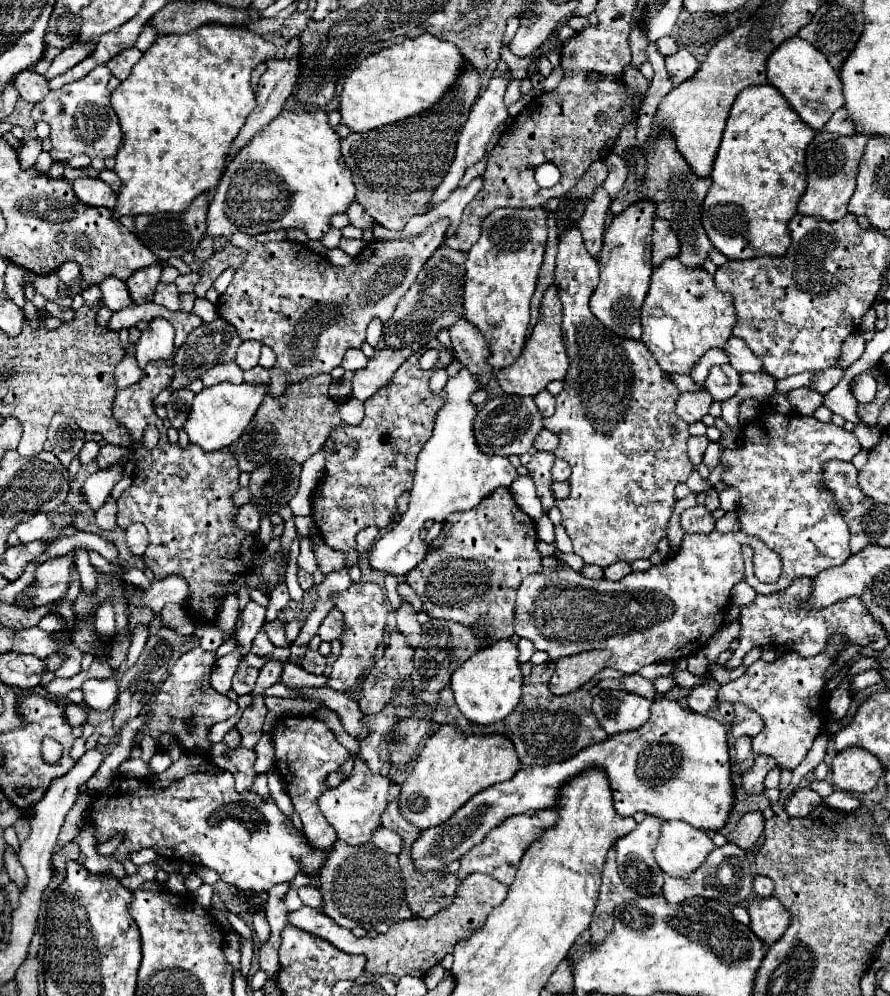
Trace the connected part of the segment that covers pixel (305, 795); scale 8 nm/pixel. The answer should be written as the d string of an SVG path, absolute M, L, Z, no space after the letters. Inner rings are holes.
M316 716L282 718L282 720L278 720L274 736L272 736L272 742L274 742L276 770L282 774L284 784L286 784L286 792L288 792L288 796L292 800L292 806L302 818L304 836L308 840L308 844L314 850L330 852L330 848L334 846L338 836L336 836L334 828L322 816L322 812L318 808L318 798L330 788L326 784L326 776L330 772L338 770L346 762L348 750L342 748L342 744L334 738L334 734L328 728L328 724L318 720Z

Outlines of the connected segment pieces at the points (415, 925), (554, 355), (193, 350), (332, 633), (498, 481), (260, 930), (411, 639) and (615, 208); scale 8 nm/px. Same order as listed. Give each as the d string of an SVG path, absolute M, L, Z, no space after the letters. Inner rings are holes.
M474 872L460 882L460 886L454 894L454 900L448 908L438 910L428 920L424 920L424 918L400 920L386 934L378 934L376 938L356 938L350 930L338 926L324 912L320 912L316 908L308 908L308 906L302 906L300 910L290 912L288 922L296 928L302 928L306 932L312 932L312 934L328 940L330 944L334 944L338 950L342 950L346 954L366 956L366 972L370 972L370 974L390 974L394 978L402 978L402 976L410 974L410 976L422 978L432 966L436 966L446 954L450 954L458 942L468 940L468 936L472 936L472 932L476 932L484 926L492 908L496 908L504 902L506 892L508 892L506 884L494 880L488 874Z
M552 284L542 298L542 306L540 306L540 320L534 326L534 332L530 336L530 340L526 342L522 354L518 356L518 360L500 370L496 374L496 380L500 384L500 388L506 394L516 394L516 396L536 396L538 392L542 392L550 382L554 380L564 380L566 378L566 370L568 370L568 356L566 356L566 348L562 342L562 302L558 298L558 286Z
M216 318L210 324L202 324L198 326L188 338L186 342L178 348L176 358L174 358L174 368L176 368L176 378L172 380L172 388L184 388L188 386L192 380L200 378L208 368L212 368L214 364L220 364L224 360L234 360L236 356L236 348L242 344L242 338L236 334L236 330L232 328L232 324L228 324L222 318Z
M332 608L332 612L324 618L318 636L324 642L334 642L334 640L342 640L344 634L344 616L338 612L338 608Z
M462 368L458 376L448 378L444 390L448 394L448 400L436 416L432 438L418 456L408 512L394 528L390 528L390 532L374 542L372 550L368 552L368 564L372 570L380 570L392 576L408 574L420 560L424 560L428 552L428 544L419 536L426 520L444 522L444 518L452 512L472 510L476 508L476 504L480 504L484 496L490 496L494 488L510 486L518 478L518 472L508 462L508 458L486 456L476 448L472 432L476 406L468 398L472 392L478 390L478 380L468 372L468 368Z
M262 906L254 910L254 930L256 930L258 940L264 944L270 936L270 926L268 926L268 920L266 920L266 914L264 914Z
M402 602L402 606L396 610L396 622L398 622L398 630L404 634L406 644L410 648L418 648L420 646L420 624L416 620L416 610Z
M648 44L648 62L652 64L656 76L652 78L652 86L646 92L644 104L640 108L638 114L638 132L636 132L636 140L632 144L632 148L638 148L642 152L642 156L646 158L646 174L644 178L638 180L636 176L636 158L632 156L632 148L626 150L626 166L628 166L628 178L624 182L624 188L618 192L618 196L614 198L610 212L612 214L620 214L626 206L640 202L640 200L654 200L656 202L656 216L658 218L666 218L672 226L672 230L676 232L676 236L680 238L680 256L678 260L682 260L682 264L686 266L702 266L702 260L708 258L708 252L714 248L712 242L708 240L704 228L702 228L702 220L700 220L700 212L702 212L702 200L710 188L710 178L700 178L694 174L694 170L688 166L688 162L684 160L684 156L678 152L676 142L672 138L672 134L668 134L666 130L662 130L660 134L656 134L656 138L650 140L652 132L654 132L654 116L658 110L660 100L672 90L672 82L670 76L664 68L664 58L658 54L656 44ZM626 202L626 204L624 204Z

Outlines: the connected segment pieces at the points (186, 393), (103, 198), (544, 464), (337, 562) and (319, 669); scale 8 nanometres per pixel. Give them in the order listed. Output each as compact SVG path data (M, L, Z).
M188 388L178 390L170 396L166 410L168 410L168 420L174 428L178 428L178 430L184 428L184 422L190 414L190 408L192 408L192 400L194 400L194 392Z
M80 176L78 180L72 182L72 186L74 186L74 192L76 192L78 200L84 202L84 204L88 204L88 206L114 208L114 204L116 204L116 194L100 178Z
M534 452L532 460L526 466L528 468L528 476L536 484L536 494L542 500L544 514L548 514L548 510L554 506L554 498L552 498L552 492L550 492L550 484L552 484L550 470L552 470L554 460L556 460L556 456L550 454L550 452Z
M312 536L314 542L314 552L316 552L316 560L318 560L318 568L324 574L330 574L334 570L342 570L346 566L346 558L342 552L332 550L324 544L324 540L320 536Z
M306 650L300 666L304 670L310 670L314 674L324 674L324 668L326 668L326 658L320 654L320 652L312 652L312 650Z

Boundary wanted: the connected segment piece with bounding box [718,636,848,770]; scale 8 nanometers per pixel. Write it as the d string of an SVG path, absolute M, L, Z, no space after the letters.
M832 636L832 640L828 642L828 650L818 656L800 658L788 652L772 664L758 660L748 666L744 676L720 686L720 702L742 702L764 718L764 730L752 738L752 750L756 756L776 756L780 768L788 770L794 770L806 758L814 738L820 734L822 726L828 720L826 700L822 700L822 690L826 688L824 672L832 662L836 662L838 654L844 648L848 648L848 644L844 644L840 636Z

